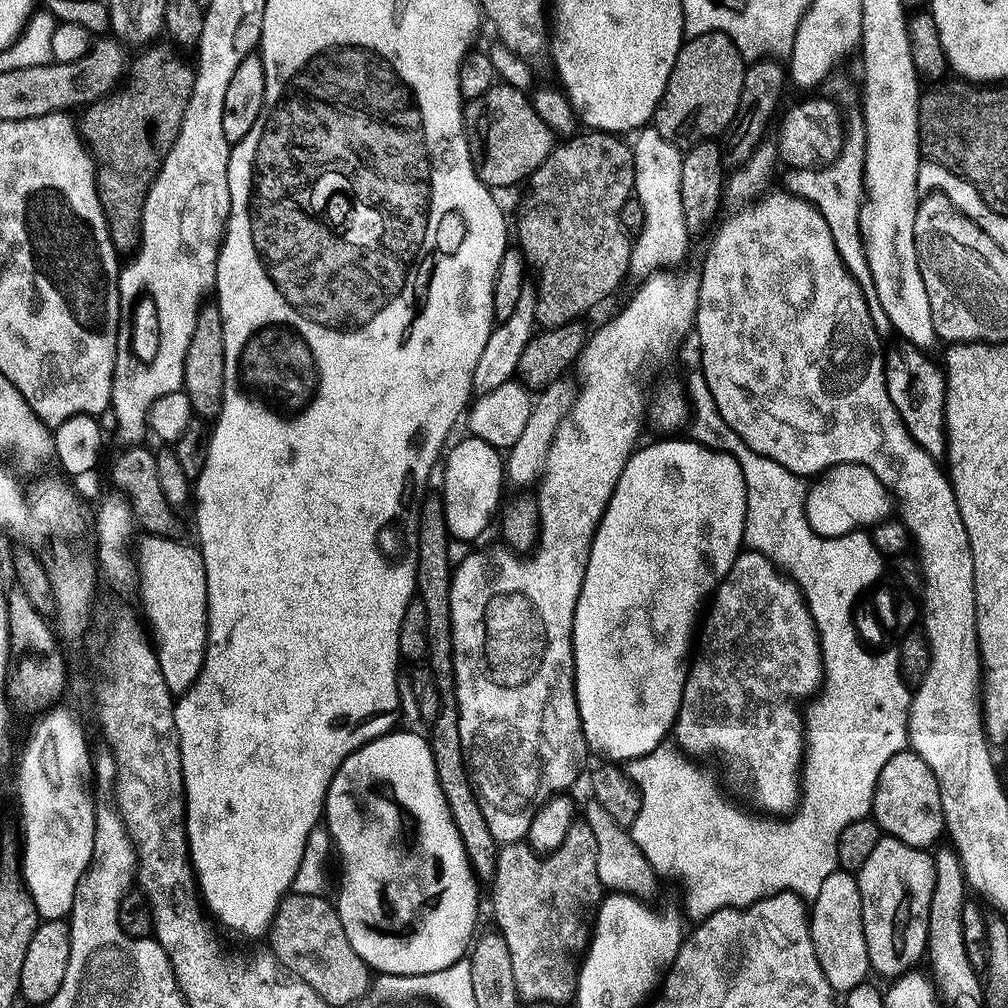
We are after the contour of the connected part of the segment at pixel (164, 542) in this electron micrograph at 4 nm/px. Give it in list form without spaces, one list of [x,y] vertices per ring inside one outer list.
[[[170,536],[143,537],[145,540],[134,548],[136,575],[138,577],[138,593],[140,604],[144,607],[144,616],[152,627],[150,640],[159,658],[163,681],[173,695],[180,696],[187,692],[204,665],[204,651],[208,645],[208,591],[206,590],[206,566],[199,547],[183,544],[183,539]]]

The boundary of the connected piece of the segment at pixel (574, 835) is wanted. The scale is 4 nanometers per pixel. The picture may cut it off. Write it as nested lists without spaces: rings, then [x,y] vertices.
[[[583,822],[572,823],[562,844],[547,854],[535,852],[526,842],[503,845],[496,853],[496,872],[492,875],[490,887],[492,887],[492,912],[496,915],[495,927],[503,932],[506,938],[506,947],[510,950],[510,963],[514,965],[514,986],[518,986],[521,1001],[545,1000],[548,1004],[564,1004],[568,1000],[569,1003],[576,994],[578,965],[588,950],[588,941],[592,938],[592,923],[595,921],[596,912],[600,909],[600,901],[606,895],[606,889],[598,878],[598,846],[594,842],[594,830],[590,830],[590,826]]]

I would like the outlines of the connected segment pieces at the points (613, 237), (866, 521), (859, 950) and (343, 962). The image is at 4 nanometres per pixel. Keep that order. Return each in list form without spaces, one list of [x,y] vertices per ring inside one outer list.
[[[599,130],[580,131],[584,132],[561,144],[559,141],[552,153],[528,177],[528,189],[520,200],[516,224],[514,220],[514,240],[525,261],[541,272],[543,282],[579,286],[587,279],[599,280],[599,293],[608,298],[623,282],[628,263],[634,257],[633,241],[620,225],[622,206],[634,196],[634,158],[627,139]]]
[[[836,464],[815,477],[813,484],[816,485],[813,488],[811,485],[804,497],[804,513],[812,529],[820,536],[846,536],[879,524],[893,515],[894,501],[888,489],[878,482],[876,475],[865,464]]]
[[[837,870],[822,882],[822,890],[818,890],[810,904],[810,923],[814,950],[833,993],[846,994],[854,990],[854,986],[865,983],[870,969],[866,934],[862,930],[862,898],[853,873]]]
[[[323,895],[285,896],[272,920],[271,951],[292,975],[308,983],[329,1006],[352,1004],[367,993],[370,969],[354,946],[350,946],[335,907],[324,899]]]

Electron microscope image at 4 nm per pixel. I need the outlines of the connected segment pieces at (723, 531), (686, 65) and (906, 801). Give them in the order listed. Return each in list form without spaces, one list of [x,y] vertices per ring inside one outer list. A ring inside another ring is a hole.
[[[660,438],[666,440],[660,440],[657,444],[648,444],[645,446],[637,447],[636,451],[632,453],[632,457],[626,462],[626,466],[622,470],[622,474],[616,480],[616,485],[612,491],[612,497],[610,502],[606,506],[604,516],[600,519],[599,526],[596,527],[596,533],[592,539],[592,545],[590,546],[590,554],[588,555],[588,565],[586,566],[586,574],[584,575],[584,581],[582,582],[582,590],[578,594],[578,602],[576,603],[576,609],[574,610],[574,626],[572,627],[572,653],[574,654],[574,674],[576,675],[576,701],[578,702],[578,714],[582,718],[582,730],[584,731],[584,737],[588,743],[589,749],[593,753],[601,752],[601,757],[607,758],[612,762],[627,762],[630,760],[636,760],[640,756],[650,754],[654,749],[661,747],[665,743],[664,735],[673,731],[676,723],[676,715],[678,714],[680,703],[682,702],[684,680],[687,678],[688,668],[686,667],[686,661],[690,656],[690,646],[688,650],[688,643],[693,643],[694,629],[698,624],[698,616],[696,620],[696,611],[701,608],[705,603],[706,597],[719,585],[720,581],[724,579],[724,575],[730,570],[730,566],[736,557],[740,555],[742,551],[742,545],[744,544],[744,515],[748,509],[748,497],[746,495],[746,489],[744,487],[744,475],[742,470],[738,466],[738,462],[728,452],[719,452],[714,449],[705,448],[698,441],[691,438],[685,438],[685,440],[670,440],[674,438]]]
[[[707,32],[701,36],[685,39],[684,43],[680,45],[680,53],[674,58],[674,66],[670,70],[666,90],[650,121],[651,127],[656,128],[658,134],[662,134],[662,138],[673,142],[711,140],[719,137],[719,132],[727,133],[730,122],[734,118],[734,110],[738,110],[738,97],[742,94],[745,67],[744,56],[726,34]]]
[[[905,750],[894,754],[894,758],[890,758],[886,766],[882,766],[882,774],[878,774],[878,782],[874,790],[870,816],[876,821],[881,833],[915,848],[931,849],[937,843],[935,840],[940,835],[942,837],[945,835],[938,782],[930,766],[922,758],[918,758],[916,752]]]

